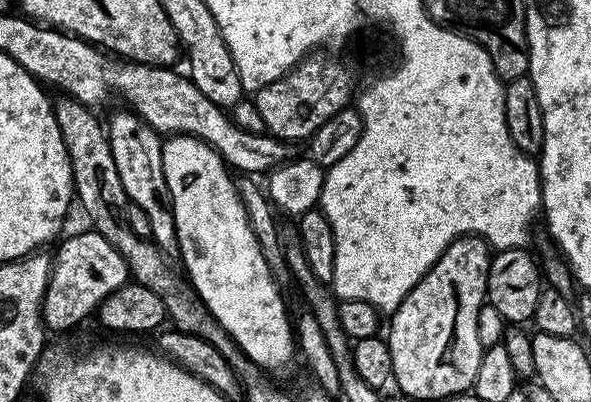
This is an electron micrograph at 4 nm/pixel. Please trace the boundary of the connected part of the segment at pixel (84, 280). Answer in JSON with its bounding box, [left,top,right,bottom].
[42,231,131,333]

